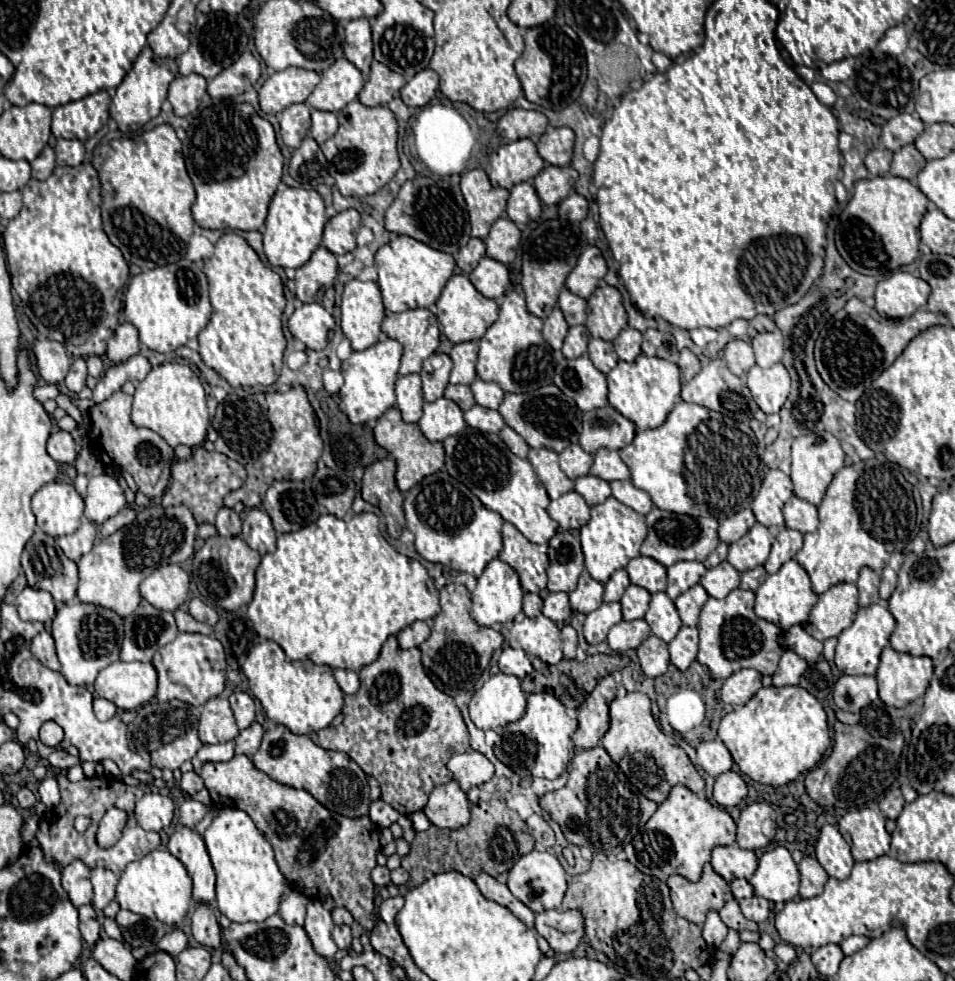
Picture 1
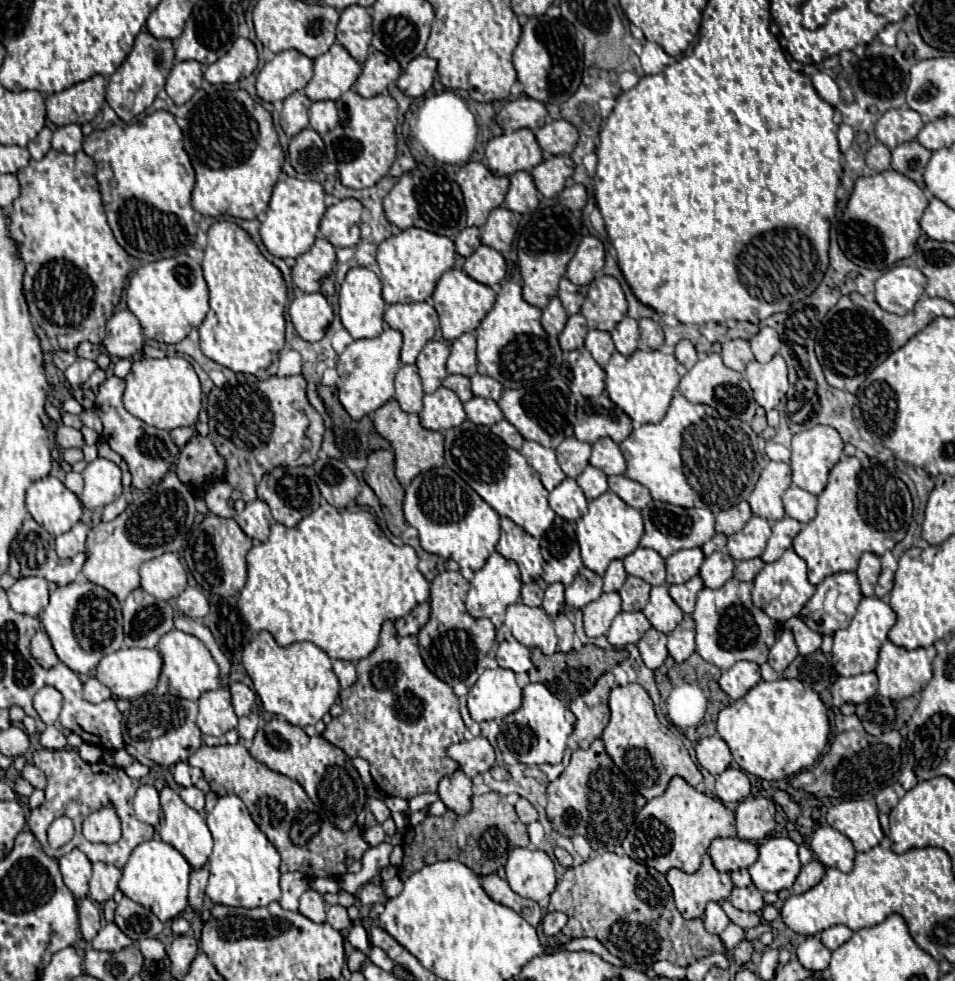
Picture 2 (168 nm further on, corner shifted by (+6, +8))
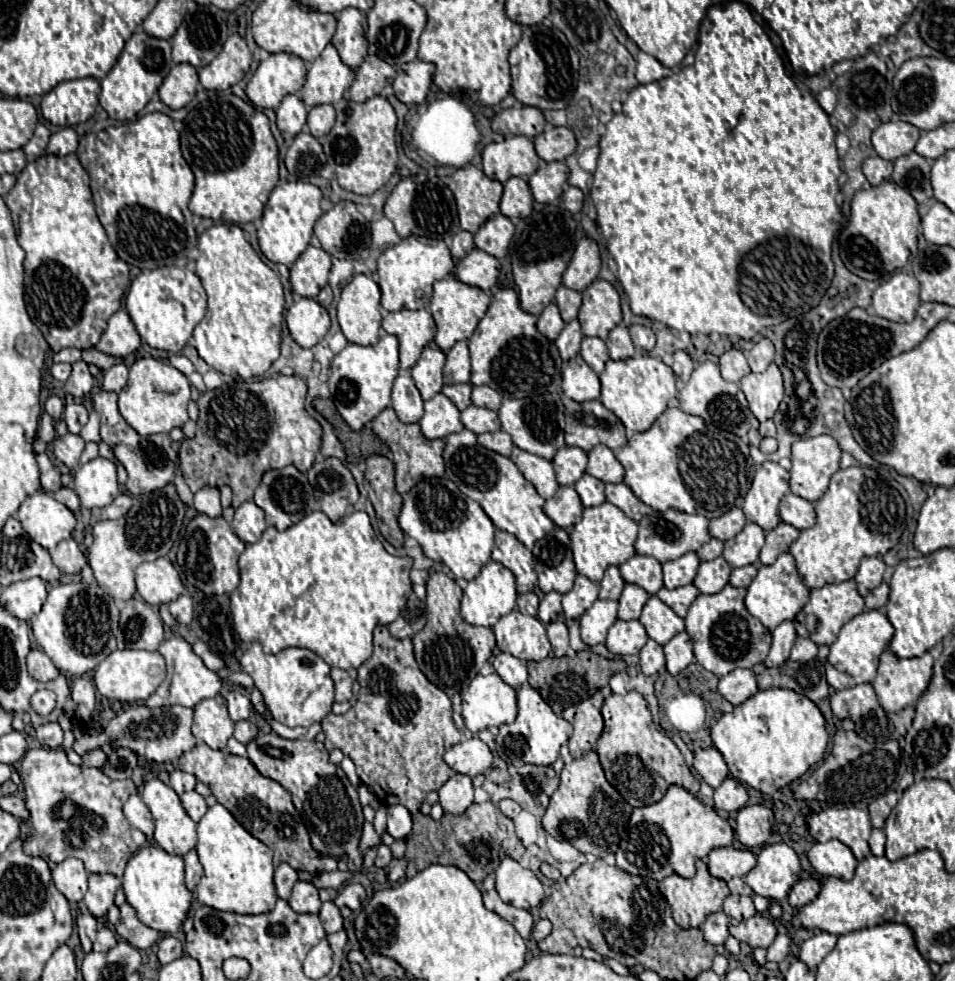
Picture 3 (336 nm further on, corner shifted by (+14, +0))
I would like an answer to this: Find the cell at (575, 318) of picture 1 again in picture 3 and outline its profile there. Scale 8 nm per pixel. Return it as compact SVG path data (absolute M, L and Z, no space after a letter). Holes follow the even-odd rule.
M561 285L557 289L557 293L555 293L555 303L557 303L559 311L561 311L563 321L569 323L569 321L577 319L577 313L579 313L579 307L581 307L581 293Z

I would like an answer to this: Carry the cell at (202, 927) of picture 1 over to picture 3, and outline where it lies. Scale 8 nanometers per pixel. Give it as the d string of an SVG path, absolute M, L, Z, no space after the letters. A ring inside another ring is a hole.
M195 849L187 851L183 855L183 859L185 859L185 885L189 889L195 889L195 885L199 883L201 875L203 875L203 867L201 867L201 863L197 859L197 851Z

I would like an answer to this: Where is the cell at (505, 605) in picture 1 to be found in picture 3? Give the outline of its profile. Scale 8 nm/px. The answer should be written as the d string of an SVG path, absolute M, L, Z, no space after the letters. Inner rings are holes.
M489 561L481 573L469 581L461 599L461 617L471 625L493 627L499 617L507 615L517 607L517 591L515 591L515 575L497 561Z

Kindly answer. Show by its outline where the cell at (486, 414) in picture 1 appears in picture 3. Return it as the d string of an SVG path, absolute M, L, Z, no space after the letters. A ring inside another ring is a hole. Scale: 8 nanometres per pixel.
M469 405L463 413L461 413L461 421L465 425L465 429L473 431L475 435L487 433L487 431L499 431L501 423L495 411L491 409L483 409L477 405Z

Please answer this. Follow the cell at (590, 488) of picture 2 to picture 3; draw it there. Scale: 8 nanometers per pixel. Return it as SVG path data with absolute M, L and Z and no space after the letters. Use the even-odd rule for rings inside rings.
M587 473L575 483L575 491L579 493L585 507L595 507L605 501L605 483Z

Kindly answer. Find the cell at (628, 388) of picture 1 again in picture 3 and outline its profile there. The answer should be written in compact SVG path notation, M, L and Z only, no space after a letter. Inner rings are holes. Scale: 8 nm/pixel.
M651 355L631 357L623 361L607 361L601 379L601 403L613 411L627 431L647 431L655 419L667 409L667 403L677 395L675 373L661 359Z

